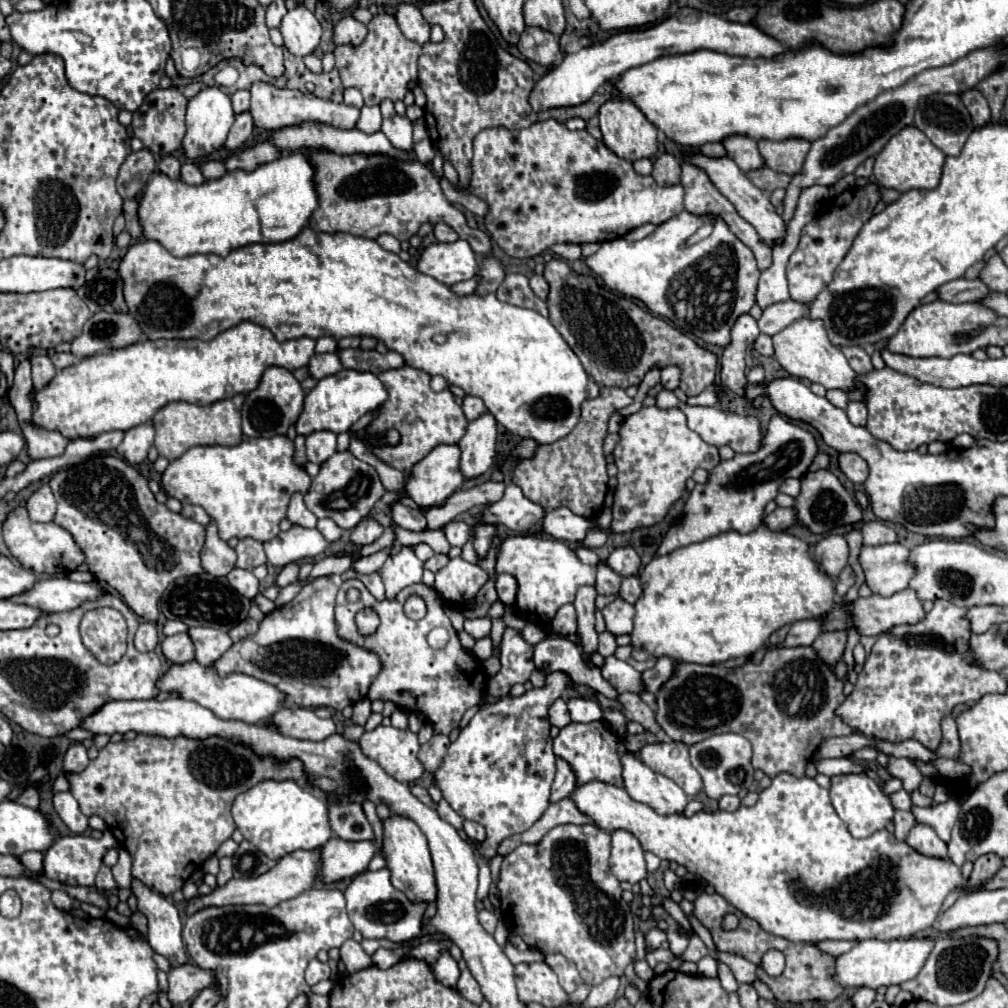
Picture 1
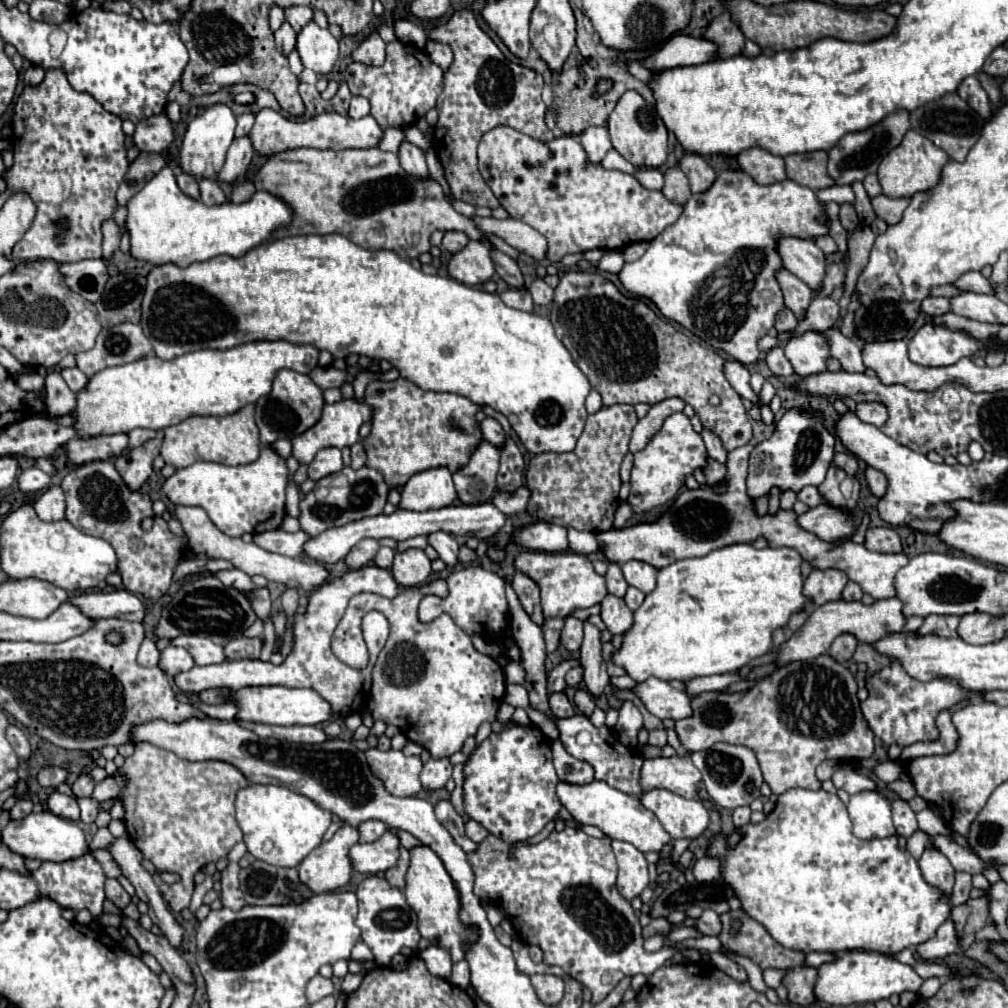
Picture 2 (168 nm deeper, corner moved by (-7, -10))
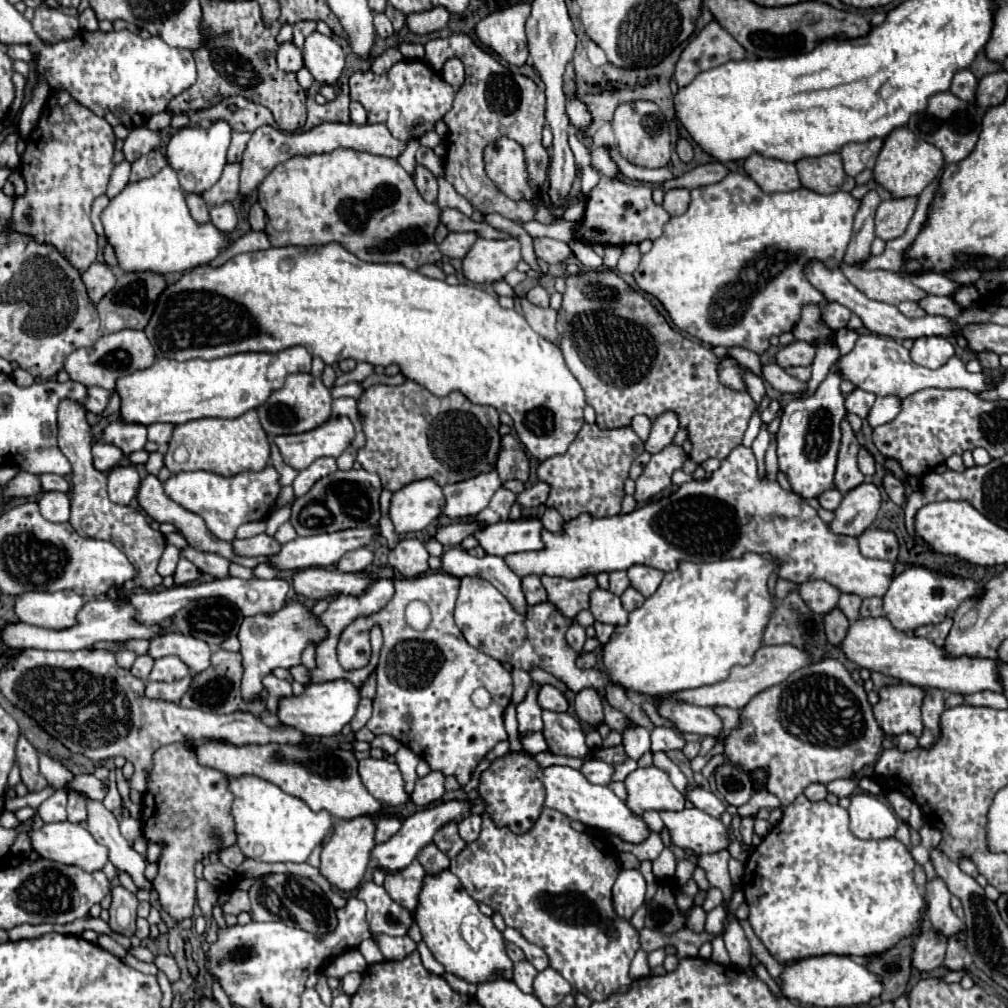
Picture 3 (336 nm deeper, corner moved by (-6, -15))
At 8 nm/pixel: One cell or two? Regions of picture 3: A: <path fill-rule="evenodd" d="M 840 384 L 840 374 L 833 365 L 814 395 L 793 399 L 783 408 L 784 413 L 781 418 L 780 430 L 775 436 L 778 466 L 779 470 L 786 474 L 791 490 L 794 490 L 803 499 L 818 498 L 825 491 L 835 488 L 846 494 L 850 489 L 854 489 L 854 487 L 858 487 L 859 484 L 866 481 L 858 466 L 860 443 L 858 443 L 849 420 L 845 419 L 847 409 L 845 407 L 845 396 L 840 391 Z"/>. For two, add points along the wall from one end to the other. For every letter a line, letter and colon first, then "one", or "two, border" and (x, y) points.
A: two, border (844, 417), (839, 425), (840, 442), (834, 471), (835, 487)

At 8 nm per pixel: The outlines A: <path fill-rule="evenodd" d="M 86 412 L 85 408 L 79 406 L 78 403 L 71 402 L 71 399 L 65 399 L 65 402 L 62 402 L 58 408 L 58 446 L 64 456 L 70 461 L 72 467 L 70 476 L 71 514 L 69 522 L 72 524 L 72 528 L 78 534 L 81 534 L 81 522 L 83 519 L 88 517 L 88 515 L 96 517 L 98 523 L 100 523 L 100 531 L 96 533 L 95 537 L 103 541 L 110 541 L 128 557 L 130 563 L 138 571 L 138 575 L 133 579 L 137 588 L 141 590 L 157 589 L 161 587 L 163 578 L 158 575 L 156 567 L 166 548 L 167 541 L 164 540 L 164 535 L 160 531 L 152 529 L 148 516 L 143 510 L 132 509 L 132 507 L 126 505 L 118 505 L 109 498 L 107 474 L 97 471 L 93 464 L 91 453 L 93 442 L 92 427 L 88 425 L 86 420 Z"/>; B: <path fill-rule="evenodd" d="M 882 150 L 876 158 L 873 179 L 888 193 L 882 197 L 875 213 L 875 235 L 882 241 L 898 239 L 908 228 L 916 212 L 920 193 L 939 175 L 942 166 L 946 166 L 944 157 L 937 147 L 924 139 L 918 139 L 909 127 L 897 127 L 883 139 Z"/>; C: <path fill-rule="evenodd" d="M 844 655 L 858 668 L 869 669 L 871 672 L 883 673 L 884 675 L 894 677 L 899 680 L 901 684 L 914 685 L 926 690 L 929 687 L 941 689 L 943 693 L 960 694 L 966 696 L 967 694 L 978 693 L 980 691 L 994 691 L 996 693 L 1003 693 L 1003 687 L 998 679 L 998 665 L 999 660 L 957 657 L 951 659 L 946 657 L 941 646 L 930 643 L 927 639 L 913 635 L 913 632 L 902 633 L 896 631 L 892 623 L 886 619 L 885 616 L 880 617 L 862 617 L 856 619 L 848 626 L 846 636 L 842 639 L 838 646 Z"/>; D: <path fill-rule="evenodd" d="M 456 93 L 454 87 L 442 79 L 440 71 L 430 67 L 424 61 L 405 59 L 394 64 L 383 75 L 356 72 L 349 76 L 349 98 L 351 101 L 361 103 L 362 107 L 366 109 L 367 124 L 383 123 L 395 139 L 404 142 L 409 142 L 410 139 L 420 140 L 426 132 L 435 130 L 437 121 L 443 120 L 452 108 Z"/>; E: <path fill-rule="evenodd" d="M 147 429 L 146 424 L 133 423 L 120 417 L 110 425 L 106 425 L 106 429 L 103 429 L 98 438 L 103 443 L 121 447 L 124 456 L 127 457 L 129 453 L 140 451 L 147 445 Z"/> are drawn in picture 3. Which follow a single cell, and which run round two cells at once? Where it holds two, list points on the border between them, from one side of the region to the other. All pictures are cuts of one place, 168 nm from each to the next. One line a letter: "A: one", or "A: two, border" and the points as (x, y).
A: one
B: two, border (887, 196), (903, 196), (918, 196)
C: one
D: one
E: one

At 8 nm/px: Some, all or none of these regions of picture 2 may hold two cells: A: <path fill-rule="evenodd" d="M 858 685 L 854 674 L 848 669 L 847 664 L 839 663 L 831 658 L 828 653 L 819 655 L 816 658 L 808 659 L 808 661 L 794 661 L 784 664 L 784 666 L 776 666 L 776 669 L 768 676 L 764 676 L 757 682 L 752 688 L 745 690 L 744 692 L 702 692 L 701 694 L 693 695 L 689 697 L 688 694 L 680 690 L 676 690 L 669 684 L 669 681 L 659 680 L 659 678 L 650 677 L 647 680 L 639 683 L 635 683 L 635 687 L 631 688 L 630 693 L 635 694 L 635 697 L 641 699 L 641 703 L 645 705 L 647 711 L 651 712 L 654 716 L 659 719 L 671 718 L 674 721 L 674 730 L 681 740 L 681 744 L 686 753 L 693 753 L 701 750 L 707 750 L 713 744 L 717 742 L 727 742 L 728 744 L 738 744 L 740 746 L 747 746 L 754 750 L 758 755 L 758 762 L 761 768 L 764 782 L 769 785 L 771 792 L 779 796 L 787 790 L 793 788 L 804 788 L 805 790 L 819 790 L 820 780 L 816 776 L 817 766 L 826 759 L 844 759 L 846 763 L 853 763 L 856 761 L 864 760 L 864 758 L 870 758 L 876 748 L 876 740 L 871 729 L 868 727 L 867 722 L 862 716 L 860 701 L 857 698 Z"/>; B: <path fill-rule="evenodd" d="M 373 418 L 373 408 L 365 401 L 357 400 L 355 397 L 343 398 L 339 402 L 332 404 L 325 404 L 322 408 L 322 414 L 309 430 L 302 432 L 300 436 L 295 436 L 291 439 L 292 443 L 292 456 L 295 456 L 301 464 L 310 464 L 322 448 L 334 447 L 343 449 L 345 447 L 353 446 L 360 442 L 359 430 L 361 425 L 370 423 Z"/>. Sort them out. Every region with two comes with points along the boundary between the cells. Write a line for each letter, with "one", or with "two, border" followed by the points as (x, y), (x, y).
A: two, border (690, 697), (691, 712), (685, 717), (673, 720)
B: one

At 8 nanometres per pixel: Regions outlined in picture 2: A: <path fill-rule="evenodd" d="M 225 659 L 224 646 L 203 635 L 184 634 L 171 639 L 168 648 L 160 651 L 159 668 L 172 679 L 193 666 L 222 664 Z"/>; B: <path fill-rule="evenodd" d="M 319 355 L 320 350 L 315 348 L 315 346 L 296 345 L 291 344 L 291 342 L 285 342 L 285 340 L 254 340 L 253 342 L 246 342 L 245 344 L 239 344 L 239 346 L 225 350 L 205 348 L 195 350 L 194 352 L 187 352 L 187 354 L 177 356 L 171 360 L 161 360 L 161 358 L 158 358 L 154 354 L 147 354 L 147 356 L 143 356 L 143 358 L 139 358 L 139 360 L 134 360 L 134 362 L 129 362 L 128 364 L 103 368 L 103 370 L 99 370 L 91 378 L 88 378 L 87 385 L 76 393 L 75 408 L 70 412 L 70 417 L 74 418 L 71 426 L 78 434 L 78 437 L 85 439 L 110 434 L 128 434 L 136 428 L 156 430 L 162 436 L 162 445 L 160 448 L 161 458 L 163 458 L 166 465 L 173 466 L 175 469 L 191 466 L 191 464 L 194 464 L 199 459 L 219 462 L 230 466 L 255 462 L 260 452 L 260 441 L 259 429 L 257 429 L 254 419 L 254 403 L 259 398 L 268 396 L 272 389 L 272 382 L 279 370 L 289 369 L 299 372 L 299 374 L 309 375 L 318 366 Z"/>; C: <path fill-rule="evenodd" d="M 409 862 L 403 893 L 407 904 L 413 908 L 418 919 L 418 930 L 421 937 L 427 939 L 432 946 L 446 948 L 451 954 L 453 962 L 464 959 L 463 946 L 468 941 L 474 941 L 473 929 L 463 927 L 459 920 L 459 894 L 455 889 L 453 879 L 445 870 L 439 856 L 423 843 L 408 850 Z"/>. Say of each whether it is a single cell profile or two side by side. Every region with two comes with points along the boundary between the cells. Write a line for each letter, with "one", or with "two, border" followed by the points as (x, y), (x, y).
A: two, border (170, 645), (183, 647), (190, 654), (196, 665)
B: two, border (253, 404), (247, 403), (226, 415), (190, 415), (168, 425), (160, 433)
C: one

